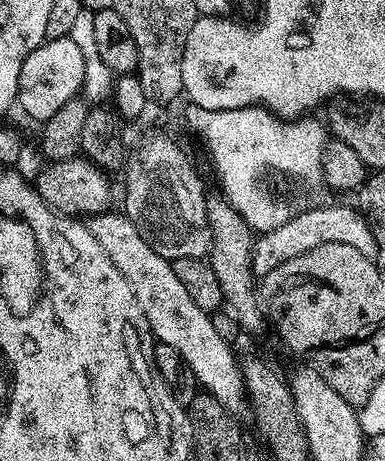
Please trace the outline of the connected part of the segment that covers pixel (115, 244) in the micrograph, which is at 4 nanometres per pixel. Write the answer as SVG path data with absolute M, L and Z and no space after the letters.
M108 211L90 218L89 228L93 239L101 243L101 251L113 259L113 267L125 275L125 283L133 287L133 295L137 295L137 303L145 315L151 328L151 335L160 345L173 347L181 359L193 371L198 388L208 393L225 411L233 415L248 412L249 402L246 383L243 381L241 361L235 358L232 342L221 339L211 322L211 314L201 311L193 299L189 299L189 291L177 275L173 275L171 262L157 255L145 239L141 239L141 231L133 227L133 223L125 215Z

